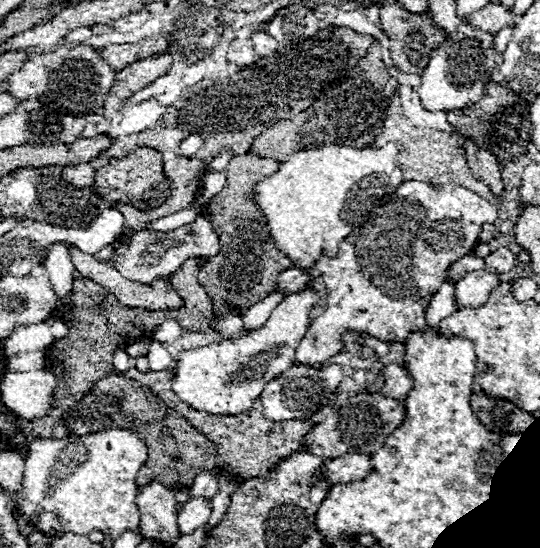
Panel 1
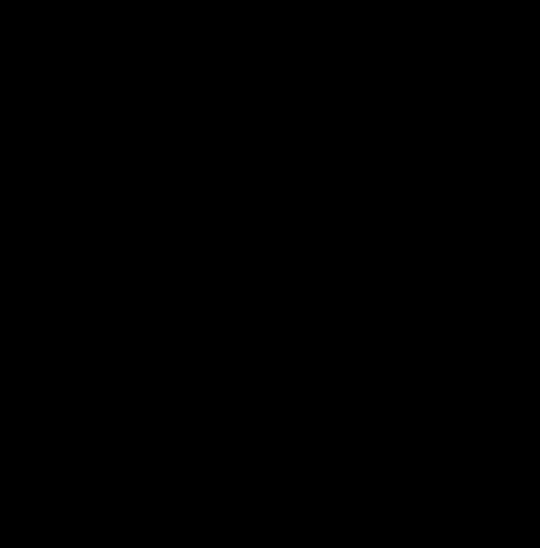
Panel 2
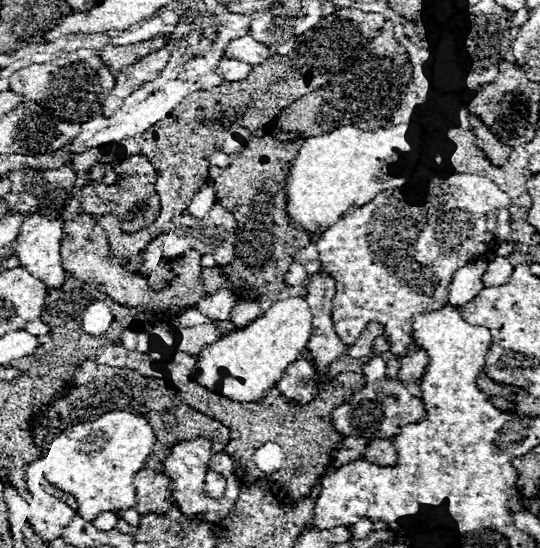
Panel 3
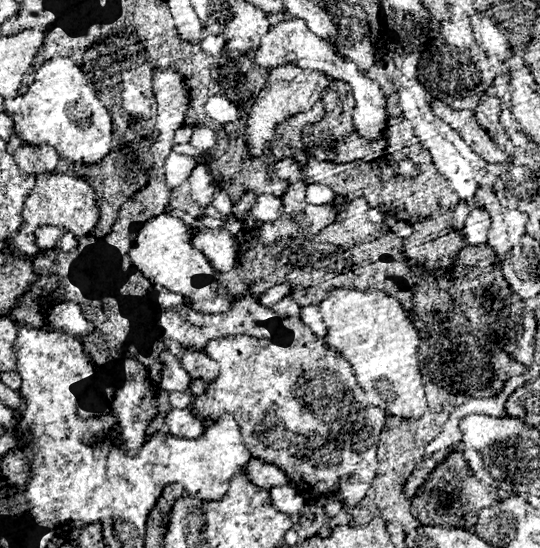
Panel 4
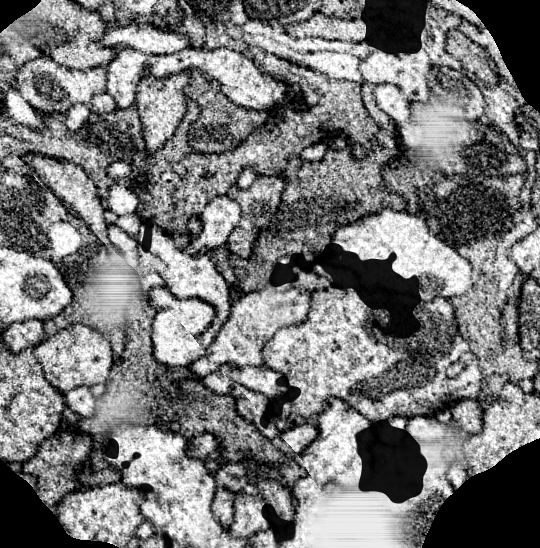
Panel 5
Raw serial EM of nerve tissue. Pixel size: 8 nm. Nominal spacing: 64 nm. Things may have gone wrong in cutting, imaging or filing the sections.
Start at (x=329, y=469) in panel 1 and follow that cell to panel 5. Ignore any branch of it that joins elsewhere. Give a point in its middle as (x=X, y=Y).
(x=222, y=509)

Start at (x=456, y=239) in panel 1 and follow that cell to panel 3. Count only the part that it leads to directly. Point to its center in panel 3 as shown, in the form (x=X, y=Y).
(x=395, y=258)

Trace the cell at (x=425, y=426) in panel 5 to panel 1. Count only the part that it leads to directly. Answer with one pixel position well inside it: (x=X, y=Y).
(x=473, y=290)

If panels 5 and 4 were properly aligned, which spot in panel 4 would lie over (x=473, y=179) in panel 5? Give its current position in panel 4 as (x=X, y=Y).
(x=487, y=342)

